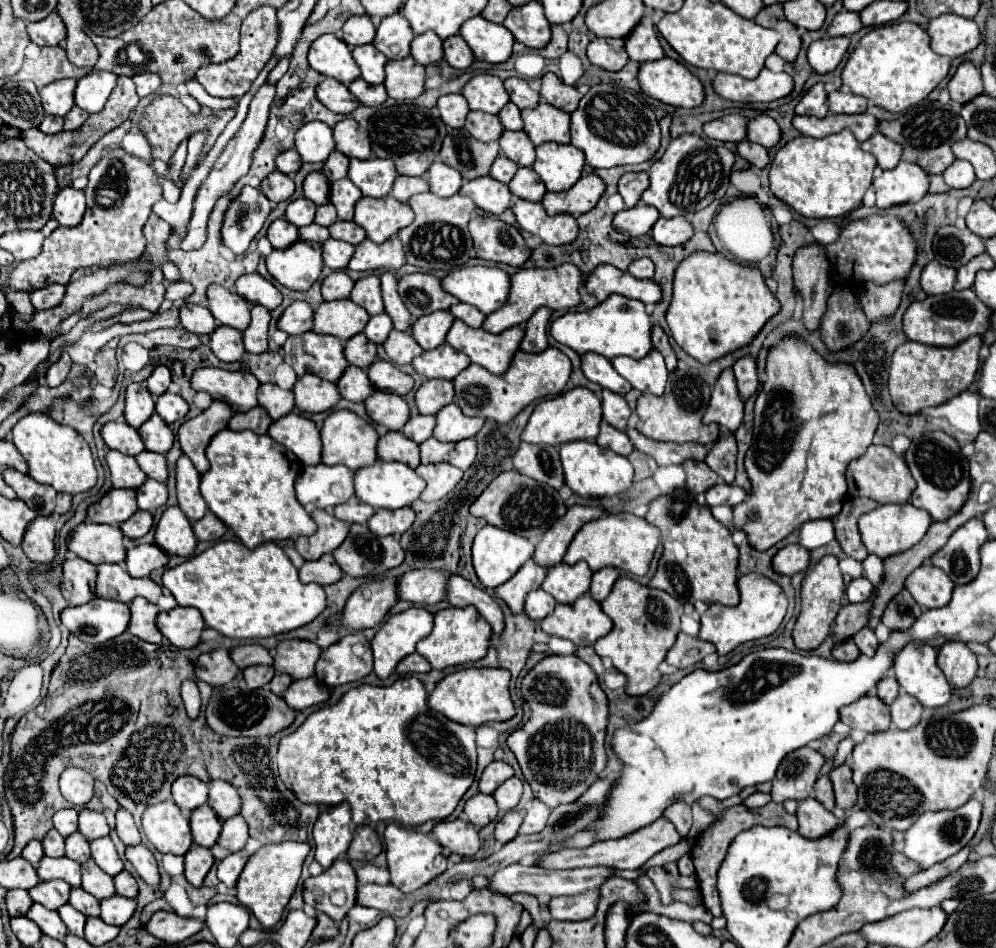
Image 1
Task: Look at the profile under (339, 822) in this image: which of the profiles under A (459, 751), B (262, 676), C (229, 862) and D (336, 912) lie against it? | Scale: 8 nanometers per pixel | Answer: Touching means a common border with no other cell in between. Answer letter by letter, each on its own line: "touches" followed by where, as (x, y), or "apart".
A: touches (343, 802)
B: apart
C: apart
D: touches (333, 862)

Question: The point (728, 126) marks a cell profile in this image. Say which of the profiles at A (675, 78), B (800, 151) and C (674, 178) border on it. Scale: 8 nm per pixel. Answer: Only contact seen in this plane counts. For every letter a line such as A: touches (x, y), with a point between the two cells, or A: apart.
A: apart
B: apart
C: touches (712, 140)

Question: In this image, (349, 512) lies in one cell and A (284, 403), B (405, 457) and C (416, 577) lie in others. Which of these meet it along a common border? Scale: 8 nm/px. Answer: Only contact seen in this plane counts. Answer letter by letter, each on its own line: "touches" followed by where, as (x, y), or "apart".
A: apart
B: apart
C: apart

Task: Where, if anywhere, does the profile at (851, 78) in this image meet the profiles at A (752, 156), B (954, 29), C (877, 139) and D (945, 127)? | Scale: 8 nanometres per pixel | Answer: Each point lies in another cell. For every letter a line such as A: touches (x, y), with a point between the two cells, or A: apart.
A: apart
B: touches (934, 50)
C: apart
D: touches (913, 105)

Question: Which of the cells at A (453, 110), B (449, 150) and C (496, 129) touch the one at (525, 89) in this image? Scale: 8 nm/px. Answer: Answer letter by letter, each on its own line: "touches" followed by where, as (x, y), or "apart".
A: apart
B: apart
C: apart

